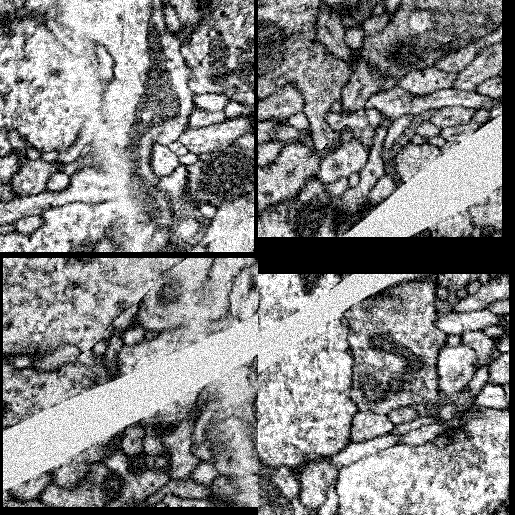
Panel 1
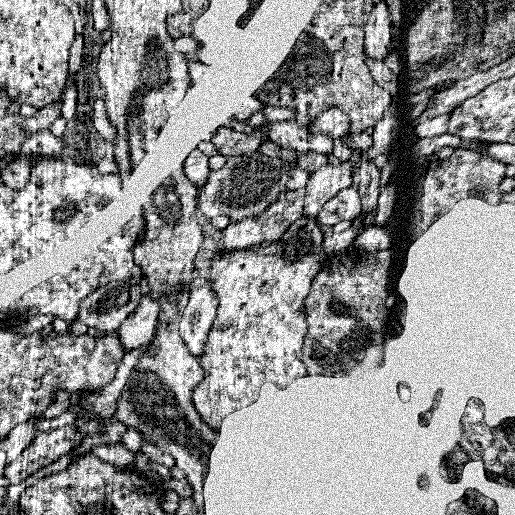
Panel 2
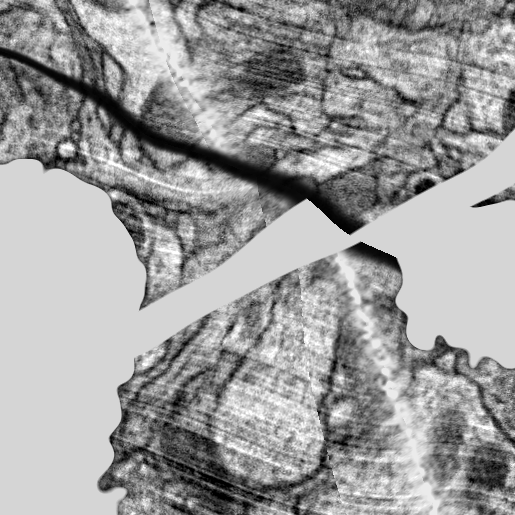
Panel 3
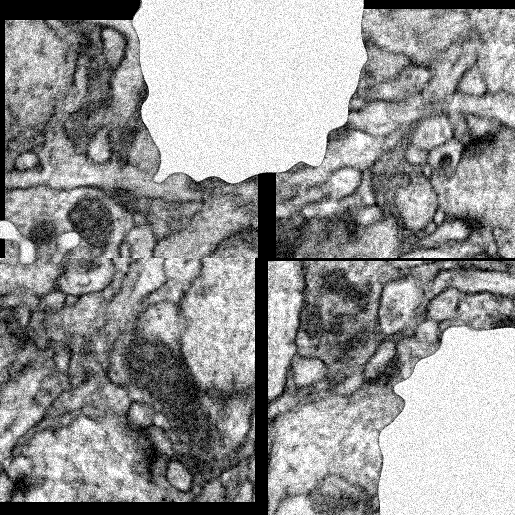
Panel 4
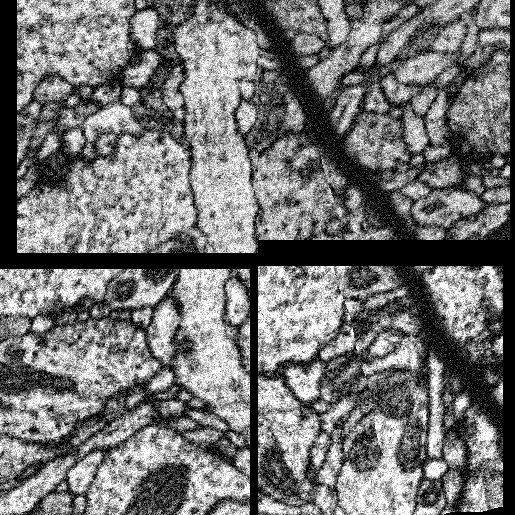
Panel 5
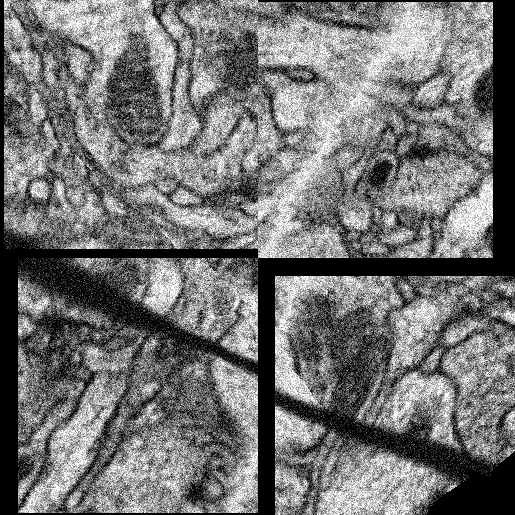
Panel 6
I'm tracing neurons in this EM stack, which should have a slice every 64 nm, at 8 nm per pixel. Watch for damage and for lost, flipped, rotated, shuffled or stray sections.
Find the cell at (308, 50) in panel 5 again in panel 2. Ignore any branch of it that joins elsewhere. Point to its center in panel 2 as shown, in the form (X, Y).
(333, 123)

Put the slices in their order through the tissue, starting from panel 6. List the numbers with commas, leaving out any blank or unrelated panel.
6, 3, 4, 1, 2, 5

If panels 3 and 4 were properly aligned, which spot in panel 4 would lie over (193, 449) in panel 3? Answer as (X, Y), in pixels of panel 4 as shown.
(162, 364)

